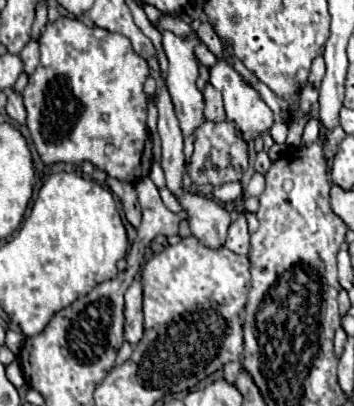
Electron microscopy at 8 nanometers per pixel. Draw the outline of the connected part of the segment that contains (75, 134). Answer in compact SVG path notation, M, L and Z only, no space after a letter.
M60 16L54 24L48 24L40 38L40 64L28 78L28 86L22 94L26 126L40 160L44 164L92 162L110 178L130 184L146 178L154 162L146 126L146 94L142 90L148 74L146 60L132 50L128 38L122 34L108 32L98 26L90 28L80 20L70 20L66 16Z

